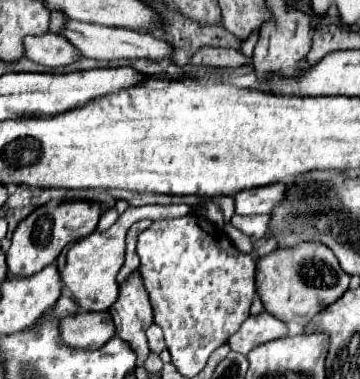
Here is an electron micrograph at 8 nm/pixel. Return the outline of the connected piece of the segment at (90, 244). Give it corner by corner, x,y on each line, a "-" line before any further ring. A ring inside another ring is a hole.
143,205
143,207
129,207
107,231
91,233
89,237
69,245
57,257
57,269
65,289
71,293
71,299
77,303
79,311
107,311
119,293
117,273
123,265
125,255
125,235
129,227
139,219
157,221
161,217
185,217
191,213
189,205

